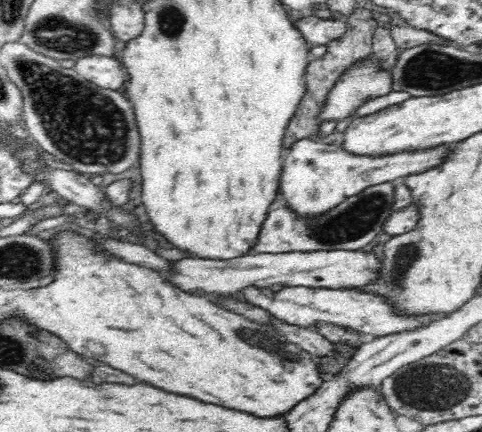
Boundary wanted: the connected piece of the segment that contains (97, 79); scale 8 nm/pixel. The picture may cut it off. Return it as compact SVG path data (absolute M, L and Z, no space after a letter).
M91 55L91 57L78 59L74 68L91 83L104 88L117 90L125 83L126 72L117 57Z

